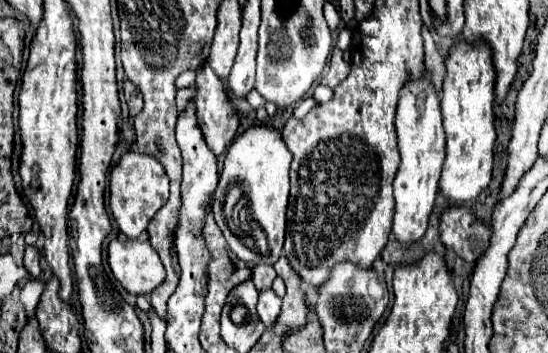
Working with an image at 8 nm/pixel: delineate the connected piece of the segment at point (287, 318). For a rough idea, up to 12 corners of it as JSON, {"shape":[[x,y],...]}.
{"shape":[[282,255],[276,275],[286,283],[276,331],[298,329],[306,323],[300,277]]}

